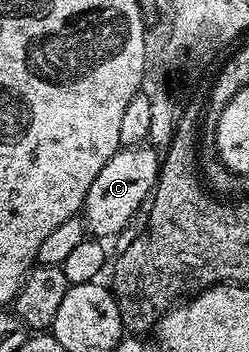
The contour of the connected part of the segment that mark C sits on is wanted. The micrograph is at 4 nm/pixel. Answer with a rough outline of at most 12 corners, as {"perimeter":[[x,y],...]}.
{"perimeter":[[122,147],[96,173],[87,232],[110,241],[143,210],[159,152]]}

